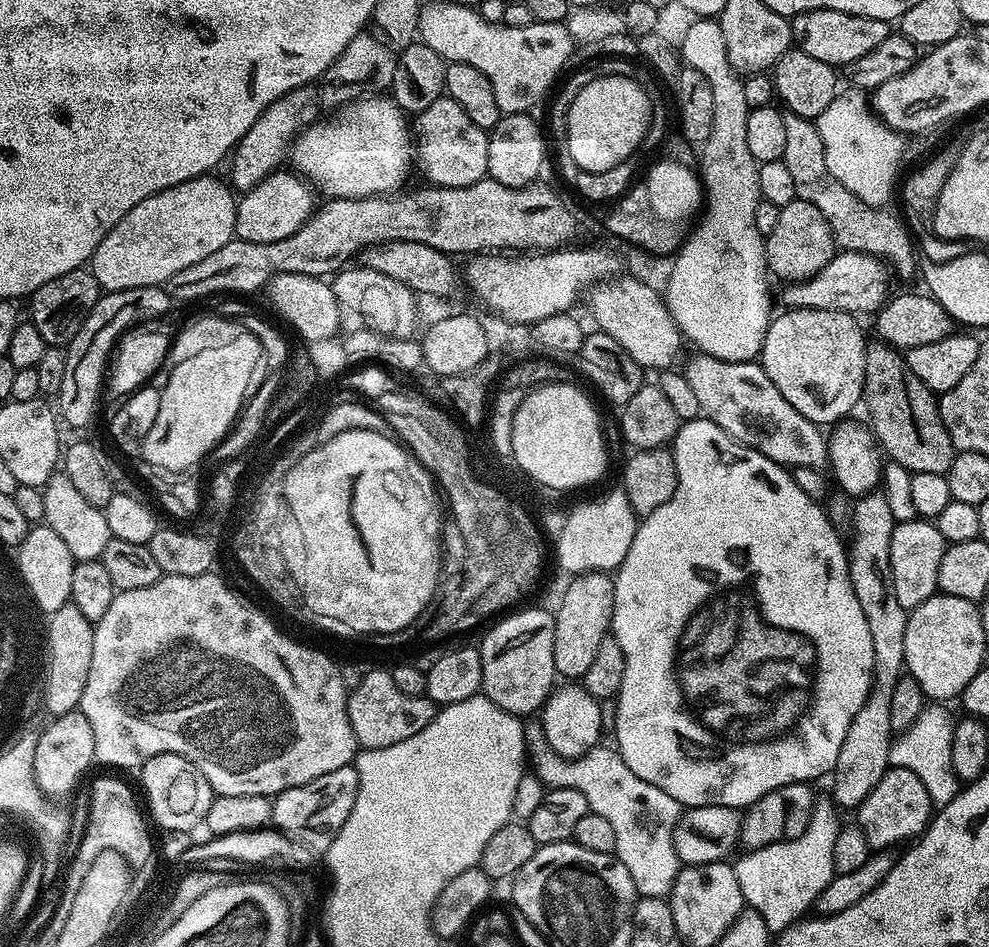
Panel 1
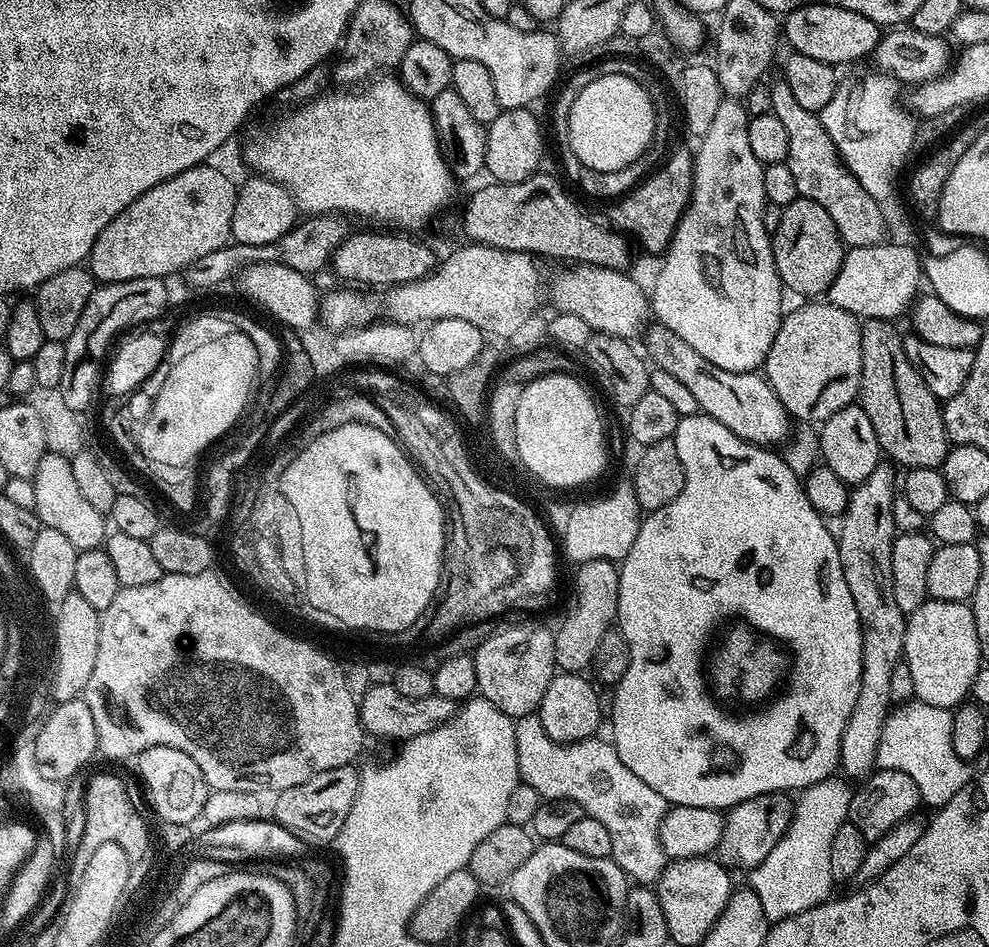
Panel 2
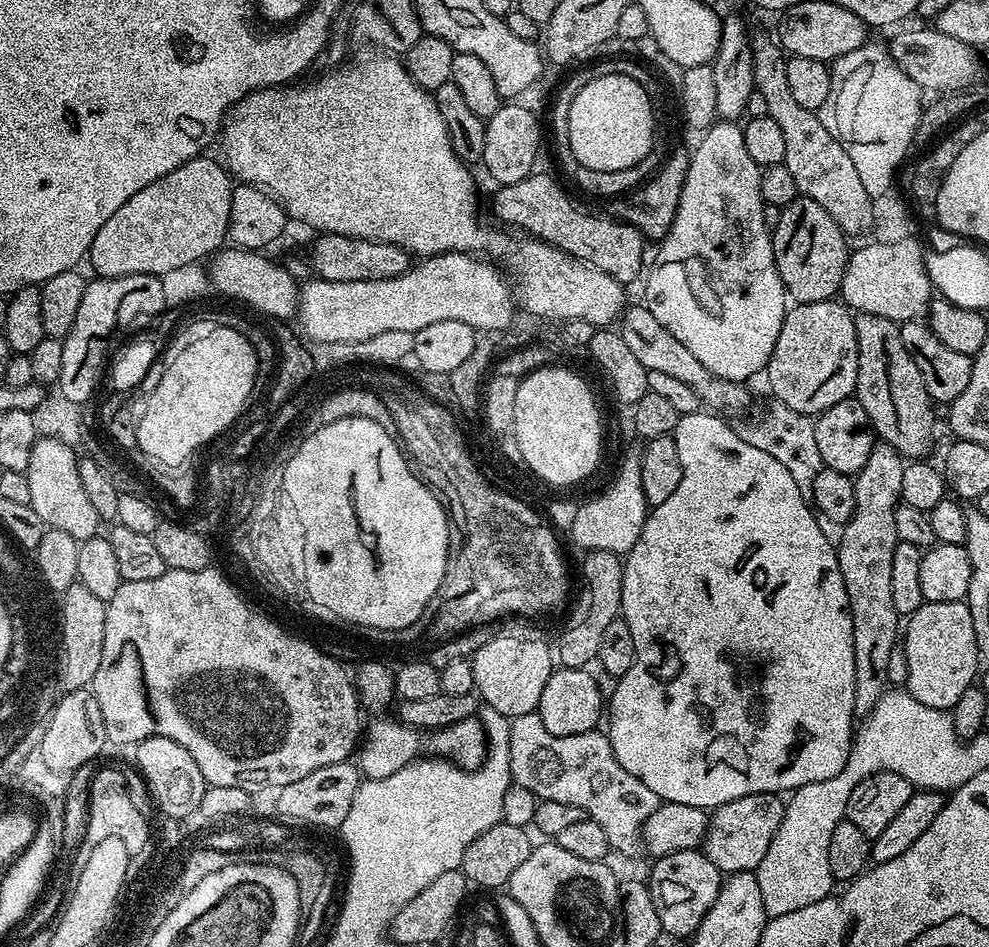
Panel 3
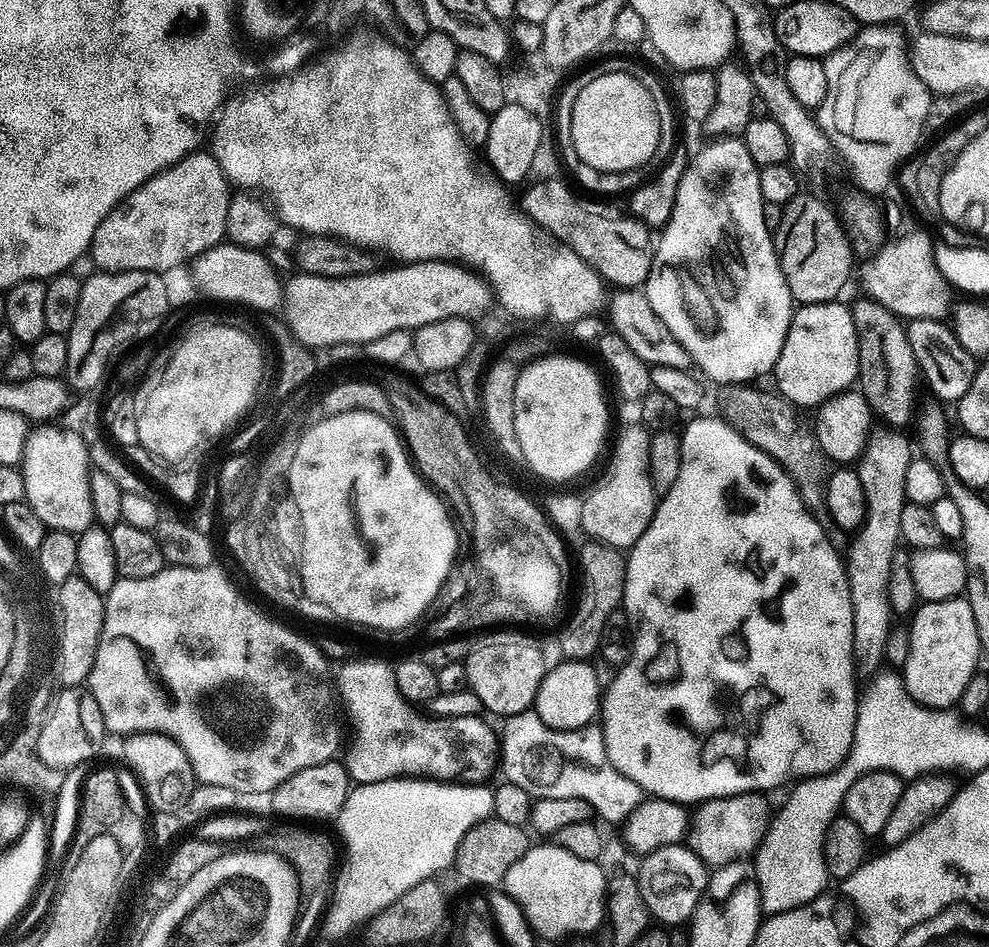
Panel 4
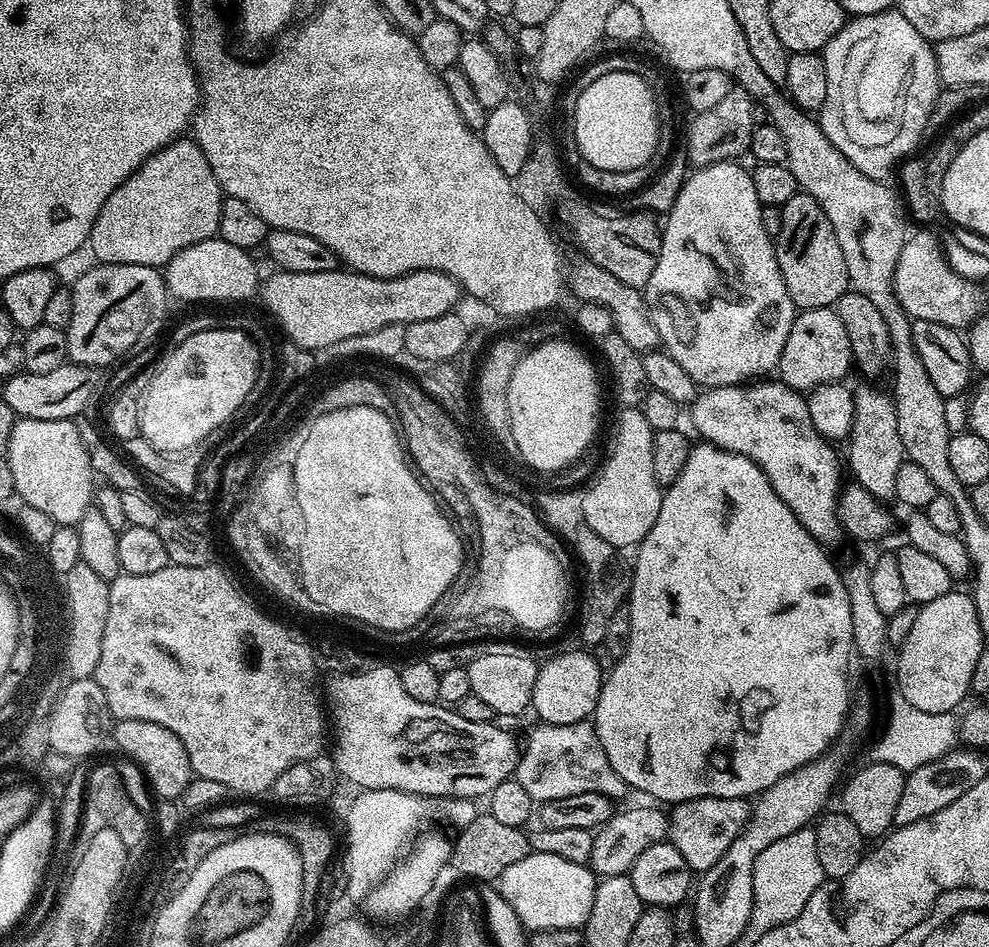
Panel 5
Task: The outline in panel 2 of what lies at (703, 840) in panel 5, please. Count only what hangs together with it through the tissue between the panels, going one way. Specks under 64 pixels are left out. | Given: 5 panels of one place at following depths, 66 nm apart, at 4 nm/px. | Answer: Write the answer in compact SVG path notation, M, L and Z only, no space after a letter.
M767 792L754 798L746 798L746 802L727 809L720 845L715 851L720 863L729 870L756 868L786 834L792 821L793 807L794 800L789 793Z

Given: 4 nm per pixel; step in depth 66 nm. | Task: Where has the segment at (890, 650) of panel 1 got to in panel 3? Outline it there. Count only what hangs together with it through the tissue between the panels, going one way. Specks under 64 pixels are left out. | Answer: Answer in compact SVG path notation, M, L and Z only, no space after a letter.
M883 442L872 445L866 466L862 466L862 470L854 477L856 509L848 523L843 525L840 544L838 540L836 557L842 570L848 609L852 615L854 706L855 715L860 718L872 711L881 692L885 691L890 650L898 647L898 633L902 628L902 618L894 610L894 598L890 598L890 565L894 562L894 550L898 543L894 518L897 506L902 503L900 495L905 463L905 457L894 446Z

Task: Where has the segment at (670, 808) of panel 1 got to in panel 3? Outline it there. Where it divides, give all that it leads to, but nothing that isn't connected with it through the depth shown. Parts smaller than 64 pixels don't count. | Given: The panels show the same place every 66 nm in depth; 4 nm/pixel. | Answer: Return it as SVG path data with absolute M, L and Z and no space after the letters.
M539 711L511 717L510 770L513 781L518 786L526 786L526 790L536 795L537 801L562 802L581 808L587 819L598 822L598 826L606 830L609 845L615 851L617 848L624 856L632 856L636 851L641 851L642 829L646 818L650 818L650 814L662 803L660 797L654 794L654 790L646 786L646 782L634 778L634 774L630 774L621 766L603 731L593 730L569 736L550 734L550 730L542 726Z

